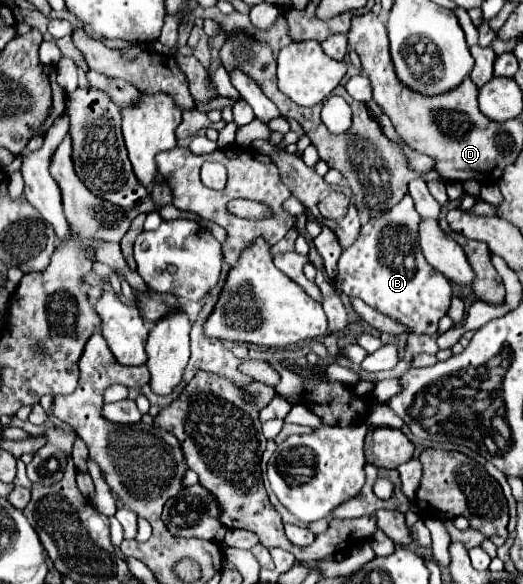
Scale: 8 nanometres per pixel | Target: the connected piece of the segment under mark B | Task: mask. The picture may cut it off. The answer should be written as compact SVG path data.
M405 196L389 212L369 218L353 246L343 250L335 284L347 296L361 298L365 304L409 326L415 334L435 334L437 322L447 314L453 292L449 280L421 252L419 222L421 216L411 196Z

